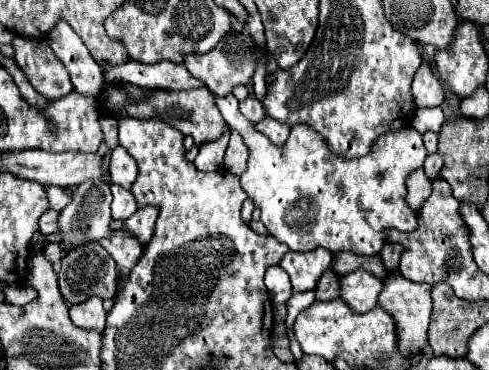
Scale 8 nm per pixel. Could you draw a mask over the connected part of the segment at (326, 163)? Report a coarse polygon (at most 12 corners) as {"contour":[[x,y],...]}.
{"contour":[[232,93],[216,107],[250,149],[242,189],[292,251],[378,255],[412,233],[414,127],[364,157],[308,125],[284,147]]}

